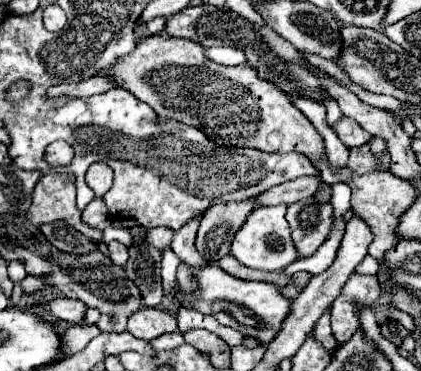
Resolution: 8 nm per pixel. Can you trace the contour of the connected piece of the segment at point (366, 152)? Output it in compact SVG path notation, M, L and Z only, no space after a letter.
M368 145L350 149L350 159L348 159L348 167L356 173L356 175L364 175L370 171L388 171L390 167L390 155L382 153L380 157L376 157Z

